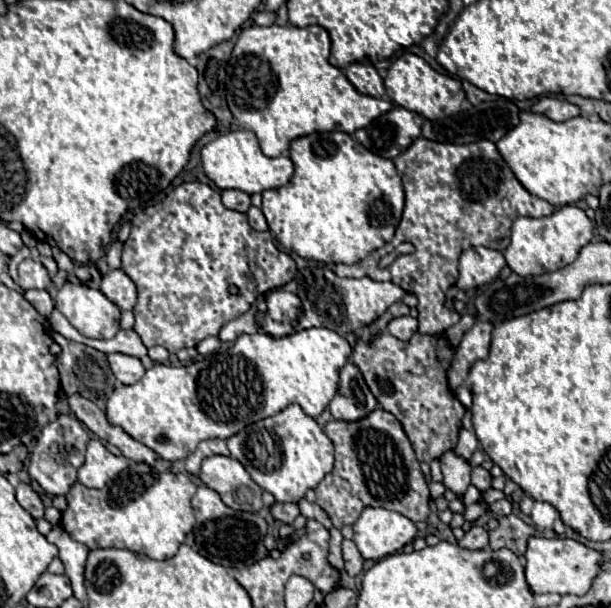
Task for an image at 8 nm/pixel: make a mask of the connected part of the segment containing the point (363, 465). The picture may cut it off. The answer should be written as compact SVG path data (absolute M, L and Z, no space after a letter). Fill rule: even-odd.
M377 407L361 421L329 421L325 435L333 441L335 465L315 487L317 505L331 517L335 529L353 525L365 507L397 511L413 523L429 517L429 489L415 451L401 423L385 409Z

